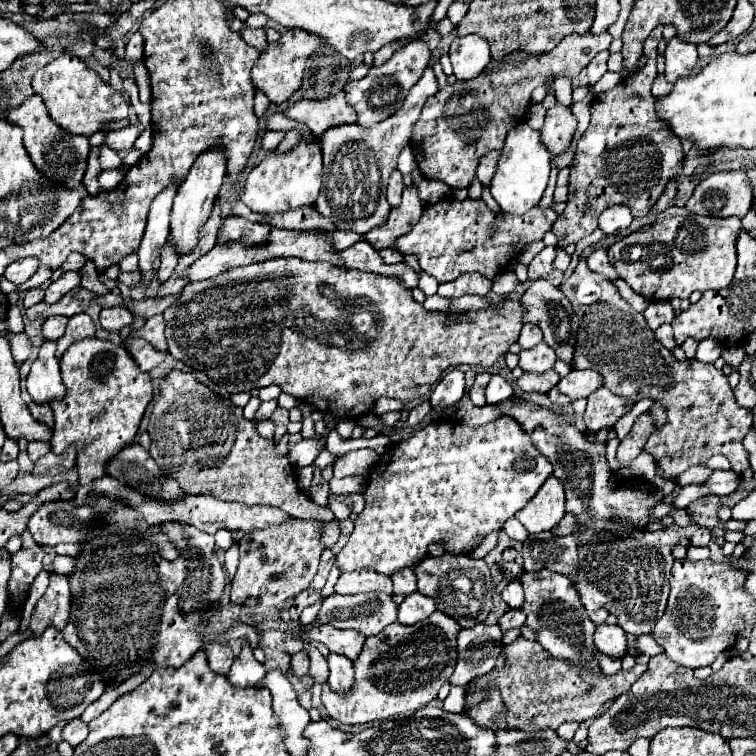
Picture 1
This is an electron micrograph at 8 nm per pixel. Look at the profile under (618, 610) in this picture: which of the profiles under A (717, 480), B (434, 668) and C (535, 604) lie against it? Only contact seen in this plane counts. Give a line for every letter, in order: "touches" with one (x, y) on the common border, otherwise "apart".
A: apart
B: apart
C: touches (578, 595)

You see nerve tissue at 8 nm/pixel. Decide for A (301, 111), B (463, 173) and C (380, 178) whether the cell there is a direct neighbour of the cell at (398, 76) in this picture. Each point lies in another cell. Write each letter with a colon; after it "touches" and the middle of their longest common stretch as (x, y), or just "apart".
A: touches (350, 105)
B: apart
C: touches (396, 109)

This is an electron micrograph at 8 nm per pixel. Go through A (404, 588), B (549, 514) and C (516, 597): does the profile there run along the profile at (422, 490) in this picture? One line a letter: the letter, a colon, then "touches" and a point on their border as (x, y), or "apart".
A: touches (401, 569)
B: touches (533, 496)
C: apart

